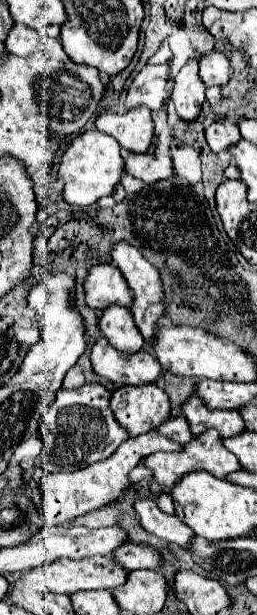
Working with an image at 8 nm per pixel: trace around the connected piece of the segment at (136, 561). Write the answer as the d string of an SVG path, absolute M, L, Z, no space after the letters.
M123 544L111 554L111 558L115 560L115 564L129 572L141 568L157 568L161 564L161 558L157 556L155 548L145 544Z

